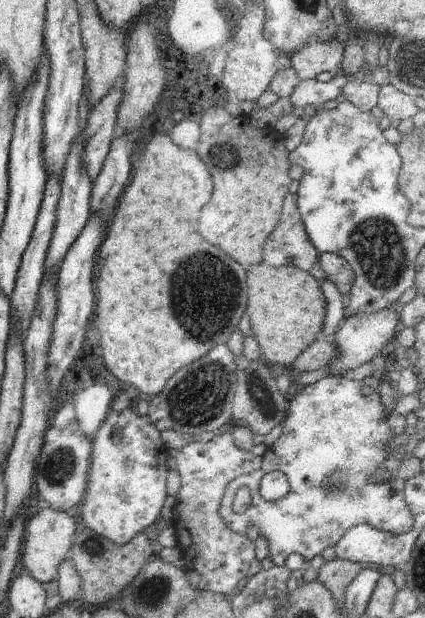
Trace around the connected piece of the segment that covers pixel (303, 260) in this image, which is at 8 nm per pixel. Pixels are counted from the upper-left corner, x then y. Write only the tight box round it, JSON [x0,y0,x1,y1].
[263,194,319,271]

